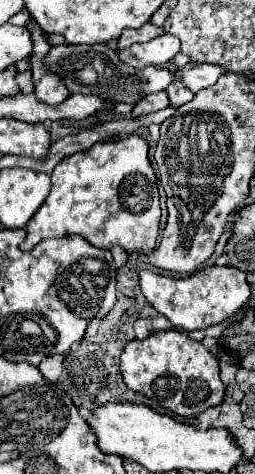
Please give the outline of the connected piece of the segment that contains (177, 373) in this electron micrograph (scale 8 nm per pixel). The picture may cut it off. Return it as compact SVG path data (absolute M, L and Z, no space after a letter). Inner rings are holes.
M177 330L153 332L145 340L127 344L121 354L121 374L127 388L157 400L163 408L183 418L219 406L225 396L217 358L201 342L195 342L185 332Z

